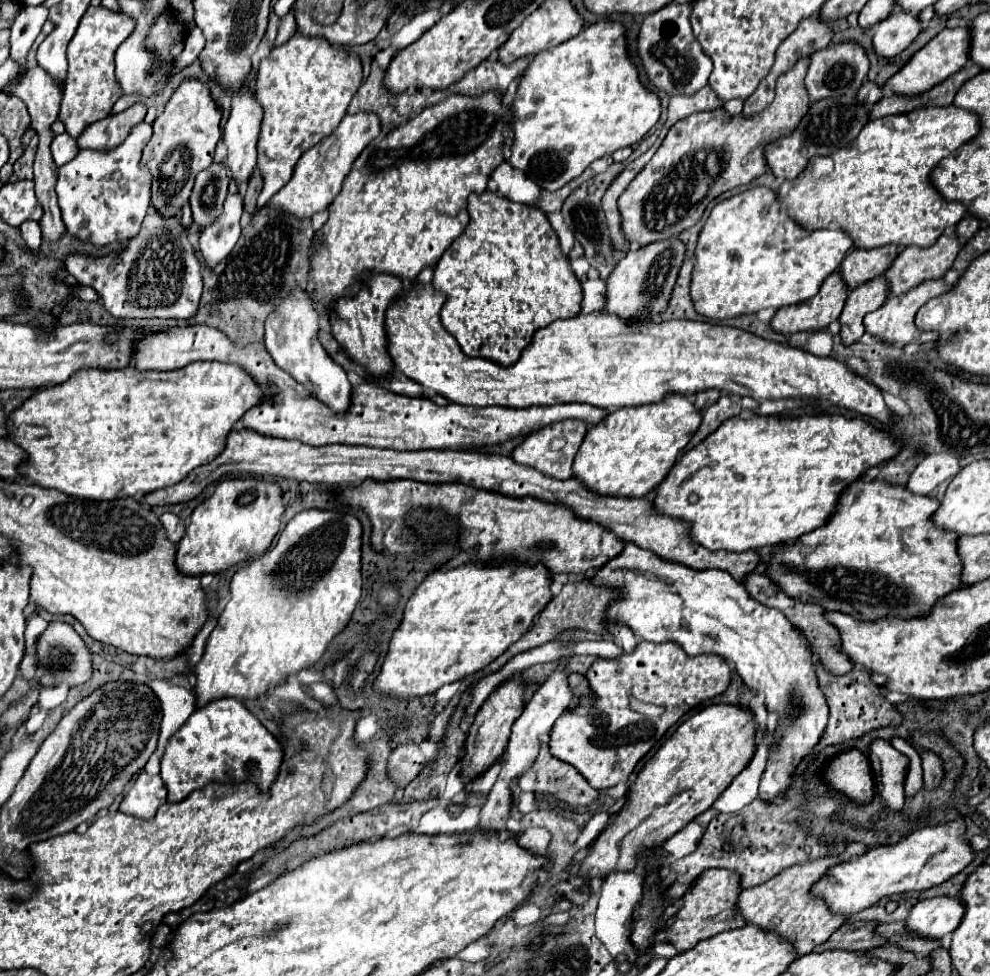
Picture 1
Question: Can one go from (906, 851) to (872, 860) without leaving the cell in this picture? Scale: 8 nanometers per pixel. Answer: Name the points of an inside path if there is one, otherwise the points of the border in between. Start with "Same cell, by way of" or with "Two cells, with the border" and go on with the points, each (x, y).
Same cell, by way of (889, 859)

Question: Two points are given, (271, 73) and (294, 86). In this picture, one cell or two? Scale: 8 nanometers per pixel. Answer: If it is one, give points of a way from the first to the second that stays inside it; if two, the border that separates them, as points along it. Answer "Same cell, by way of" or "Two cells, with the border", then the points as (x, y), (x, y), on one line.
Same cell, by way of (291, 91)

